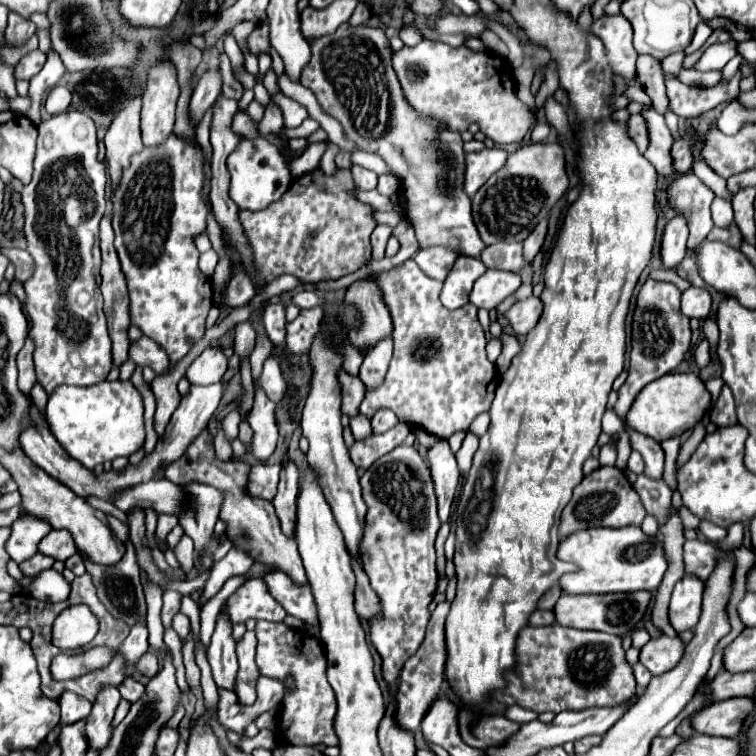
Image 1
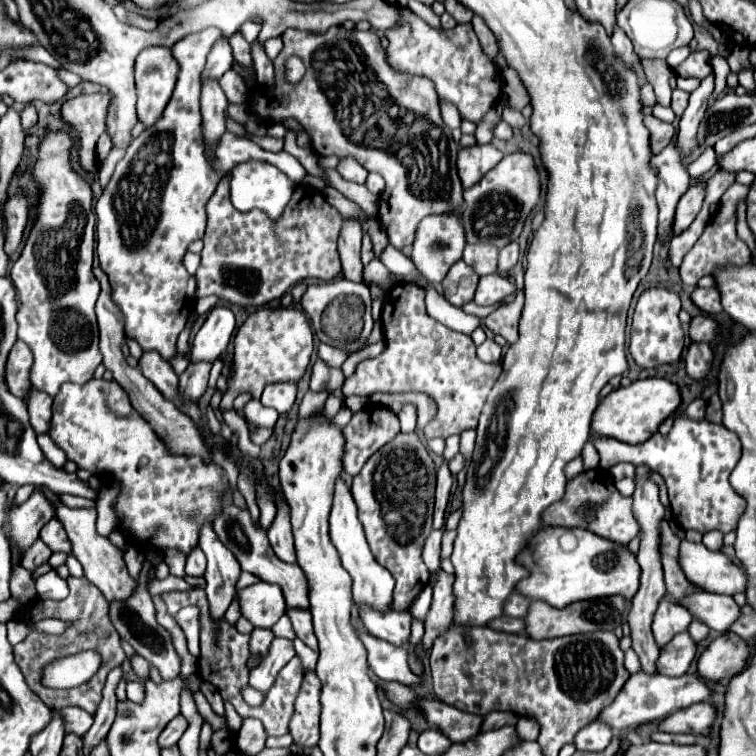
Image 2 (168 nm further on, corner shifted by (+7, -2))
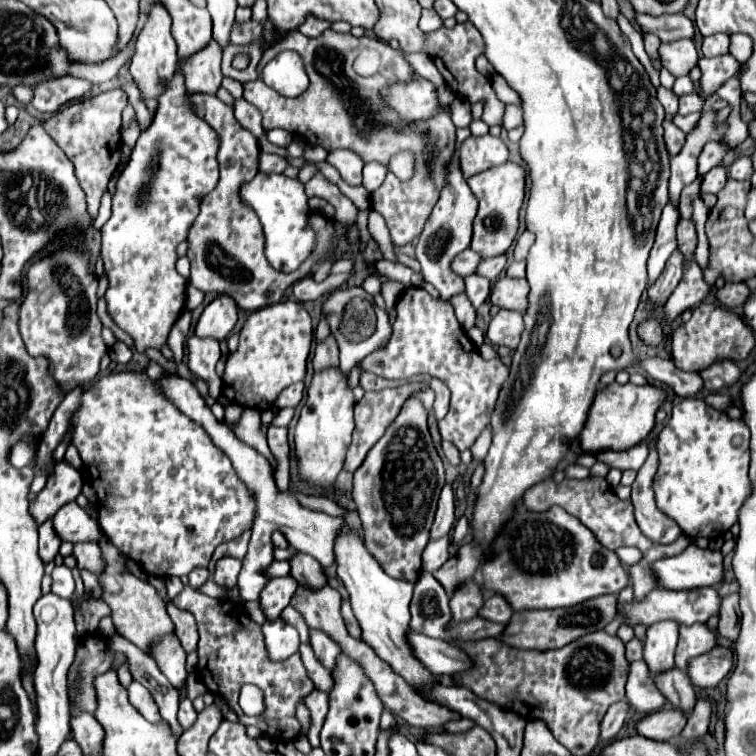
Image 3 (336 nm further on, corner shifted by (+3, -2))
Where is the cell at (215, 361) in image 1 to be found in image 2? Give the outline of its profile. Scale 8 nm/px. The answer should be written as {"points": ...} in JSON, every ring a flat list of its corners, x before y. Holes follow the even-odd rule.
{"points":[[215,306,201,330,195,334,193,344,191,344,191,360,201,362,201,360,217,360,225,354,227,344,233,336,235,330,235,316,227,306]]}

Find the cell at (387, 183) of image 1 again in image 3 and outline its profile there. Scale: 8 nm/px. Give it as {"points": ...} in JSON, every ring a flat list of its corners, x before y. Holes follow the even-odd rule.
{"points":[[377,162,365,164,365,168,363,168,363,186,367,188,369,194,375,192,383,184,385,172,387,172,387,168,383,164,377,164]]}

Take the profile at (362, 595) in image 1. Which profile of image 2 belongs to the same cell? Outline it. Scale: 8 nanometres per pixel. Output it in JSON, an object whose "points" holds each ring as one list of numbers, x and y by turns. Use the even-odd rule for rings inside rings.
{"points":[[365,606,359,610,359,616,367,632,373,632,373,636,383,638,397,646,409,644,409,636,411,636,411,614,409,612,391,610,387,614,381,614]]}

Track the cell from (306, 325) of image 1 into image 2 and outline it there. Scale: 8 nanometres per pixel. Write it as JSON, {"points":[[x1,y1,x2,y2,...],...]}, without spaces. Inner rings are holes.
{"points":[[297,306,289,308,261,308,251,314,235,334,235,358,233,370,227,378,227,392,223,394,221,408,227,410,233,406,233,400,249,392,259,396,271,382,299,382,307,370,311,352,313,352,313,330,305,312]]}

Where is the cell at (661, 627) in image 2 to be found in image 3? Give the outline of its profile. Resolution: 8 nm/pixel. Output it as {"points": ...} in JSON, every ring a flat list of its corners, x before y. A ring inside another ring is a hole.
{"points":[[675,620,657,622,647,628,643,660,647,662,651,676,675,666,673,656,677,638,679,638,679,624,675,624]]}

